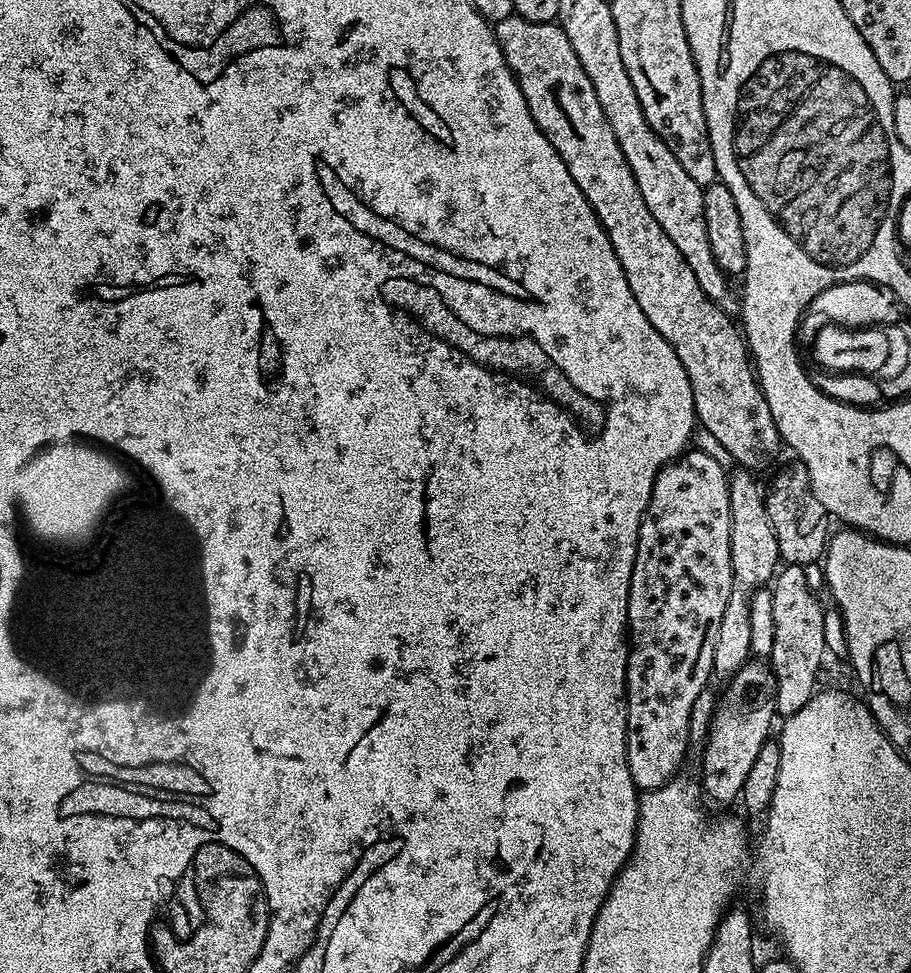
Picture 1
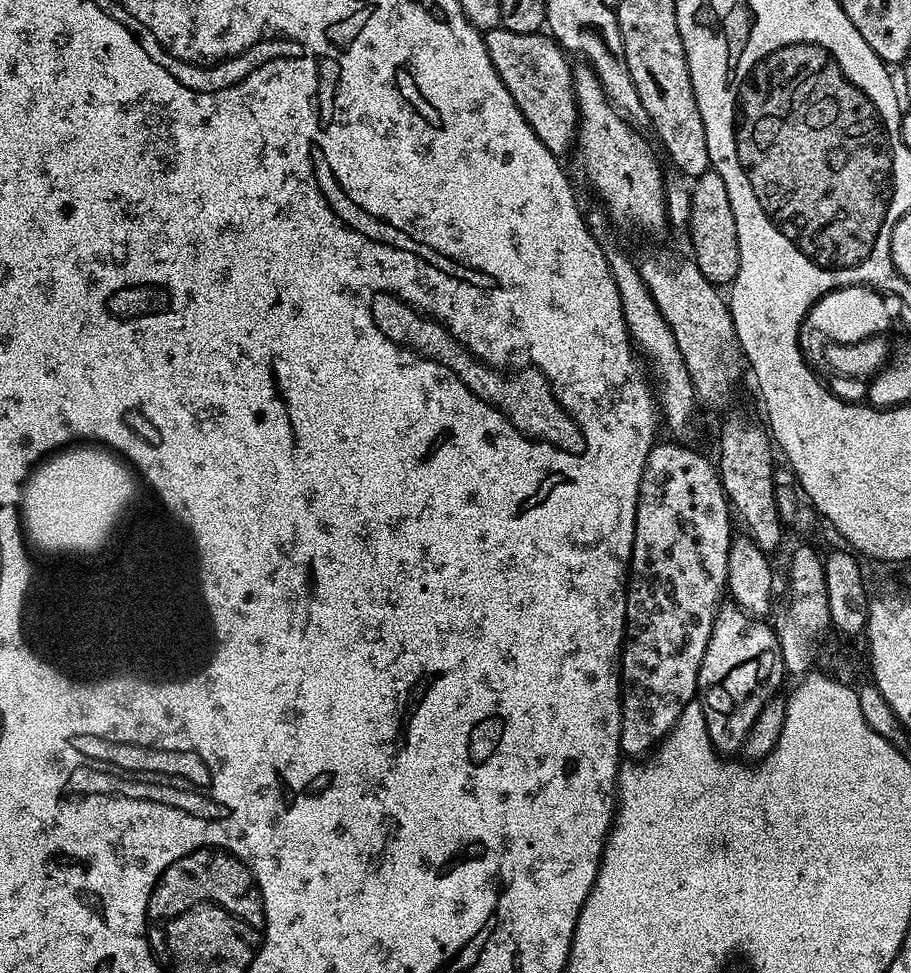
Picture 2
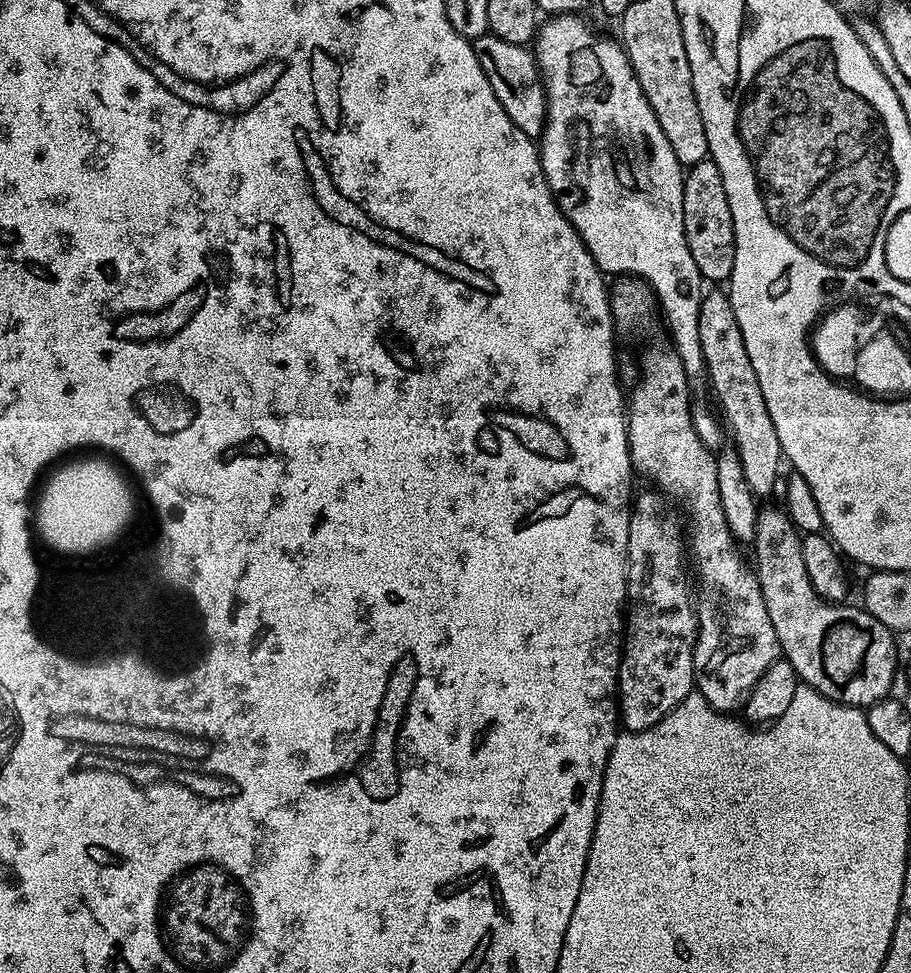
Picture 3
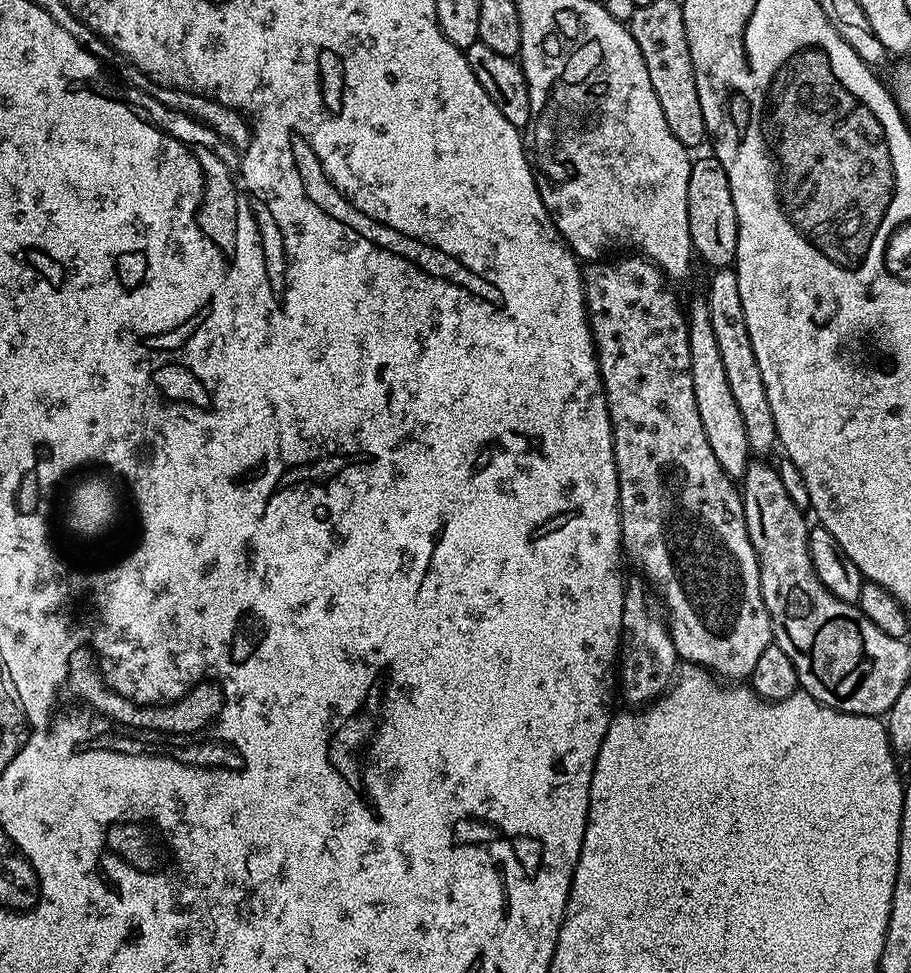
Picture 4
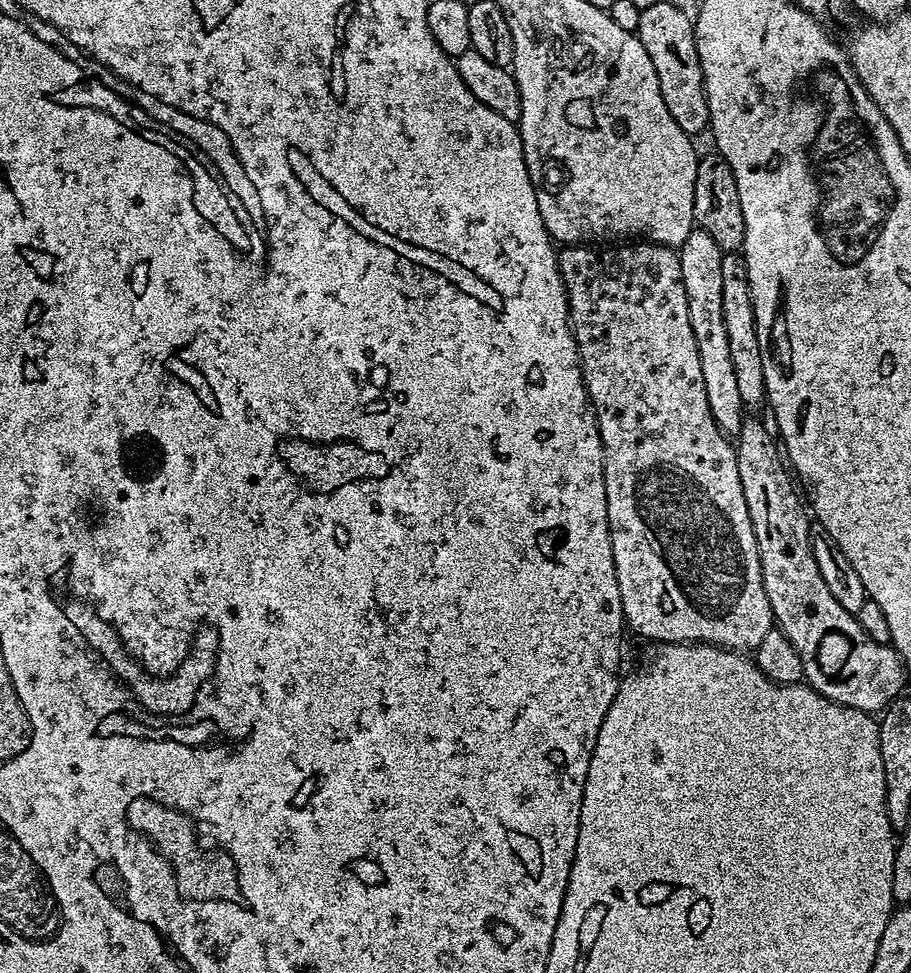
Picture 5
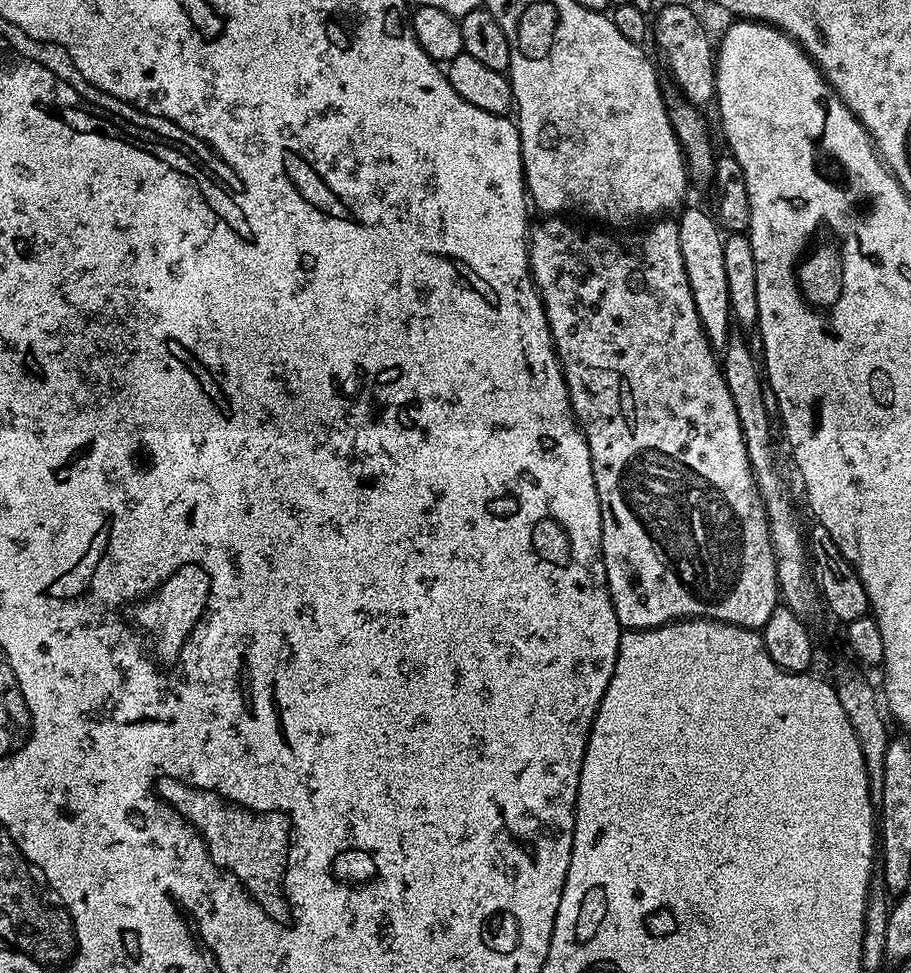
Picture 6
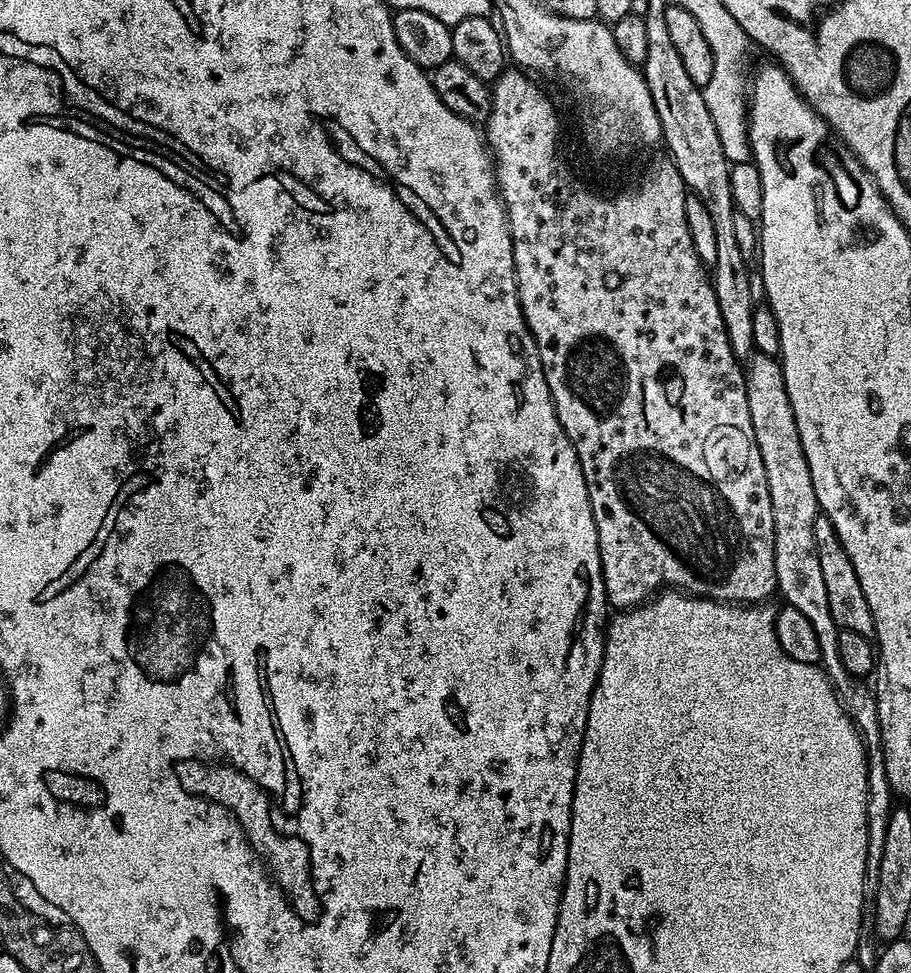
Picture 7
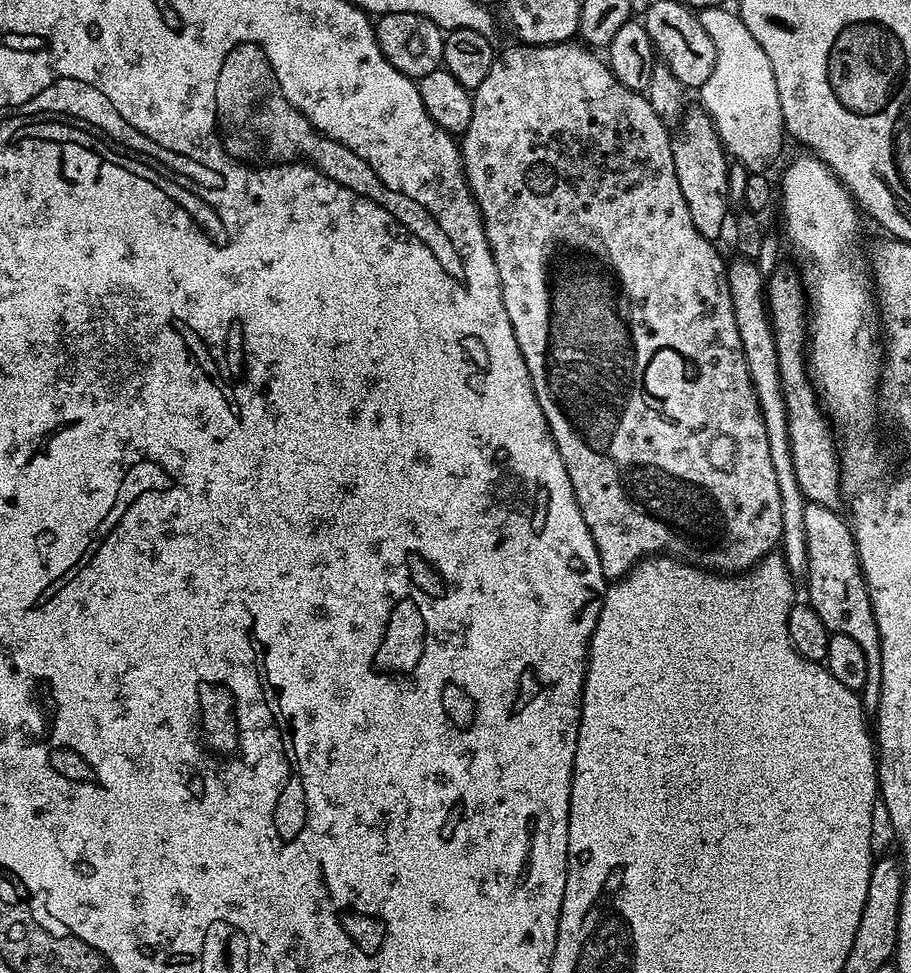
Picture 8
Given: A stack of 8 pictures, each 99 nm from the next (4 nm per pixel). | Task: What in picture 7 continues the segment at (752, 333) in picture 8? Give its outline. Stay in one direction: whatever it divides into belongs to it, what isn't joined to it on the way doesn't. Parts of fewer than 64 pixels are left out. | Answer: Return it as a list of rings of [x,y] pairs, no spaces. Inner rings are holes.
[[[756,350],[747,357],[743,371],[750,422],[754,426],[758,450],[762,454],[762,466],[766,466],[766,486],[770,486],[770,506],[774,510],[776,592],[784,604],[794,606],[794,610],[799,610],[810,621],[810,626],[814,626],[814,634],[818,634],[822,667],[828,674],[828,681],[836,691],[844,713],[856,727],[866,754],[868,845],[864,899],[870,902],[874,894],[878,894],[878,865],[882,863],[882,849],[886,847],[886,822],[894,807],[894,793],[886,778],[886,762],[882,754],[882,726],[878,726],[876,694],[869,685],[867,688],[863,679],[850,674],[839,658],[838,638],[841,629],[836,627],[834,614],[830,614],[830,598],[826,594],[822,562],[818,562],[818,546],[814,542],[814,522],[821,511],[814,494],[814,481],[810,479],[810,466],[806,466],[806,454],[802,454],[802,438],[798,438],[798,426],[794,426],[794,410],[790,410],[790,398],[786,398],[782,366],[775,355],[767,356]]]

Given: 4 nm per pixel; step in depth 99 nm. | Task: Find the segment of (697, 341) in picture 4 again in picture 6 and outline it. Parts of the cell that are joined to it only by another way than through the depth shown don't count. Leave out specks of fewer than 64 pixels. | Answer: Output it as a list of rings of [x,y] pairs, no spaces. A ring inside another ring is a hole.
[[[685,207],[678,216],[678,242],[681,243],[683,266],[686,268],[690,294],[694,294],[694,306],[704,327],[706,338],[713,349],[722,350],[728,344],[730,323],[730,285],[726,282],[724,266],[724,238],[715,217],[700,208]]]

